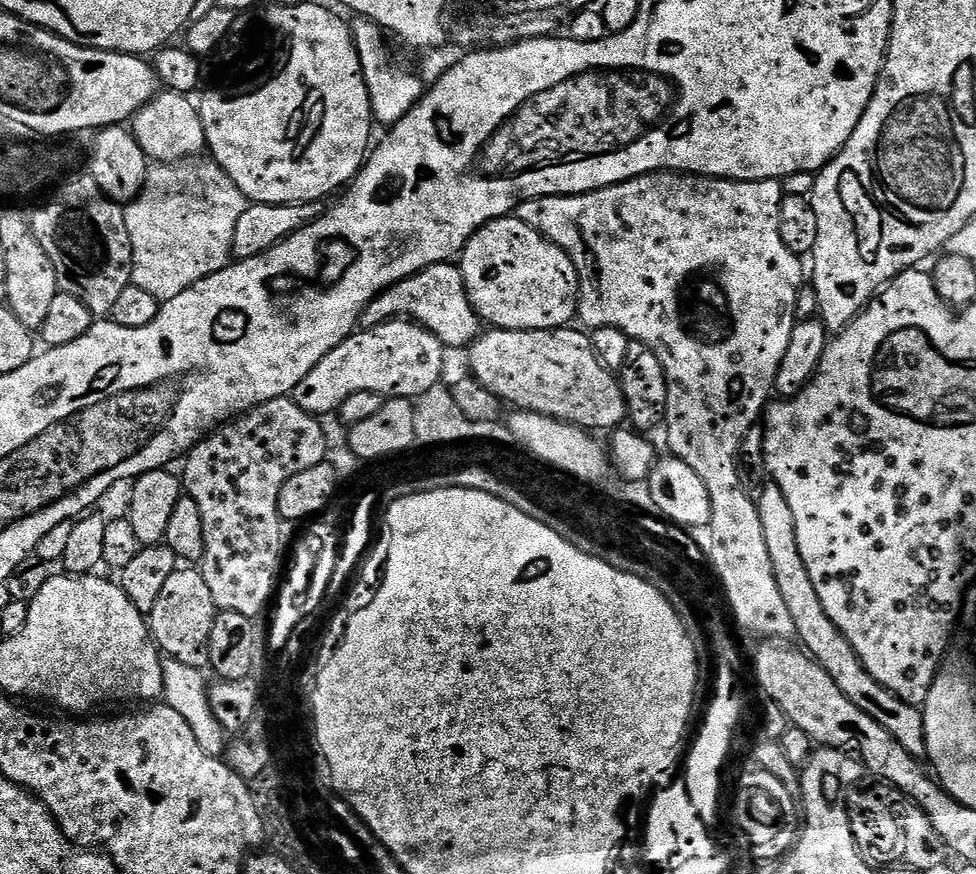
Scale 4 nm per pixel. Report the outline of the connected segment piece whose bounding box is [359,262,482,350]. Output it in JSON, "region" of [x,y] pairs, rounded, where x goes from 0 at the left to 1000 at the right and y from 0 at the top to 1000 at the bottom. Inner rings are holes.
{"region":[[[466,301],[440,302],[428,314],[401,325],[377,348],[369,362],[370,376],[382,375],[397,366],[417,364],[441,378],[455,392],[456,399],[478,399],[494,379],[494,367],[480,340],[477,323]]]}

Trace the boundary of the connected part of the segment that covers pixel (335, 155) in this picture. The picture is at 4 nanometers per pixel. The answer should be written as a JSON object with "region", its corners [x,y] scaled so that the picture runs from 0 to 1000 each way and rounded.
{"region":[[[322,2],[279,9],[275,14],[275,23],[285,35],[295,37],[299,45],[299,56],[295,59],[291,79],[276,96],[275,93],[267,95],[264,108],[254,110],[254,114],[238,114],[238,119],[234,119],[234,114],[225,114],[223,109],[221,114],[213,114],[213,119],[205,114],[203,122],[209,164],[216,182],[257,232],[332,231],[339,220],[347,221],[364,206],[379,177],[379,166],[382,164],[381,114],[377,111],[369,63],[361,46],[360,31],[336,9]]]}

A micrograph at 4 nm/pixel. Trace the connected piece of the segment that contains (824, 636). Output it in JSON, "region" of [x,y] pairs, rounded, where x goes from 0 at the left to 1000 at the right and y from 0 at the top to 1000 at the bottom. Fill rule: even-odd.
{"region":[[[787,551],[778,559],[779,568],[774,569],[777,594],[781,600],[781,612],[785,616],[785,630],[789,633],[789,648],[793,648],[793,666],[797,666],[797,680],[801,680],[801,689],[809,697],[809,707],[814,707],[815,731],[821,732],[823,745],[827,746],[855,776],[855,785],[879,808],[879,812],[891,817],[904,835],[911,838],[935,867],[948,864],[947,858],[947,816],[940,807],[928,805],[908,789],[883,762],[881,754],[864,725],[850,712],[850,707],[842,698],[842,689],[838,689],[838,675],[834,675],[834,666],[830,666],[830,657],[826,657],[826,643],[818,634],[818,611],[814,611],[814,592],[809,588],[809,579],[805,574],[805,565],[797,561],[797,556]]]}

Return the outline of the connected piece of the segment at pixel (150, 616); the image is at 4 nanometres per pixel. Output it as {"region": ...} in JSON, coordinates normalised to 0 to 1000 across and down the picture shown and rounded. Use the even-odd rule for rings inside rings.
{"region":[[[184,648],[178,657],[174,657],[166,681],[158,698],[151,701],[150,708],[160,740],[171,754],[209,767],[215,761],[215,721],[219,721],[222,699],[219,684],[211,670],[211,661],[205,656],[204,649]]]}

